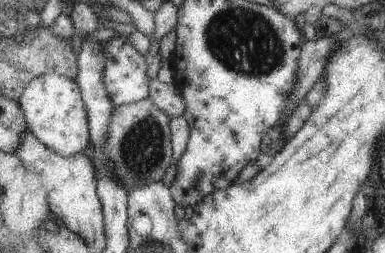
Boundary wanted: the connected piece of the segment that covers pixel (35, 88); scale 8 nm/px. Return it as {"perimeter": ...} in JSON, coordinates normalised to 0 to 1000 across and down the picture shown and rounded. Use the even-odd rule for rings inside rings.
{"perimeter":[[[143,285],[101,292],[60,356],[44,403],[65,458],[70,522],[81,522],[106,565],[132,585],[132,597],[164,621],[216,605],[234,534],[226,534],[221,399],[203,328],[174,300],[153,304]]]}

